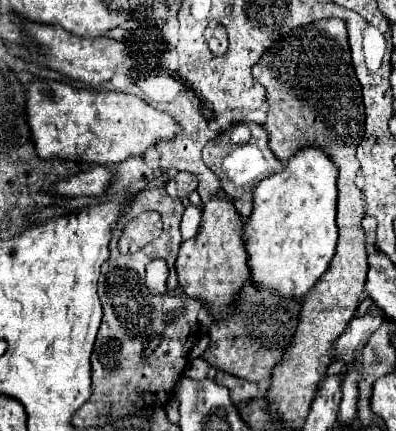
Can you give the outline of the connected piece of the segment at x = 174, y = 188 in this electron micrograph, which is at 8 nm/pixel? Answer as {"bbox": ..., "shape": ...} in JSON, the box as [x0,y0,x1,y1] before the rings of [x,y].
{"bbox":[163,172,197,198],"shape":[[[179,172],[175,178],[167,180],[167,182],[163,184],[163,188],[165,188],[165,192],[167,192],[169,196],[173,196],[173,198],[185,198],[185,196],[189,196],[191,192],[197,190],[197,180],[195,180],[195,176],[189,174],[189,172]]]}

